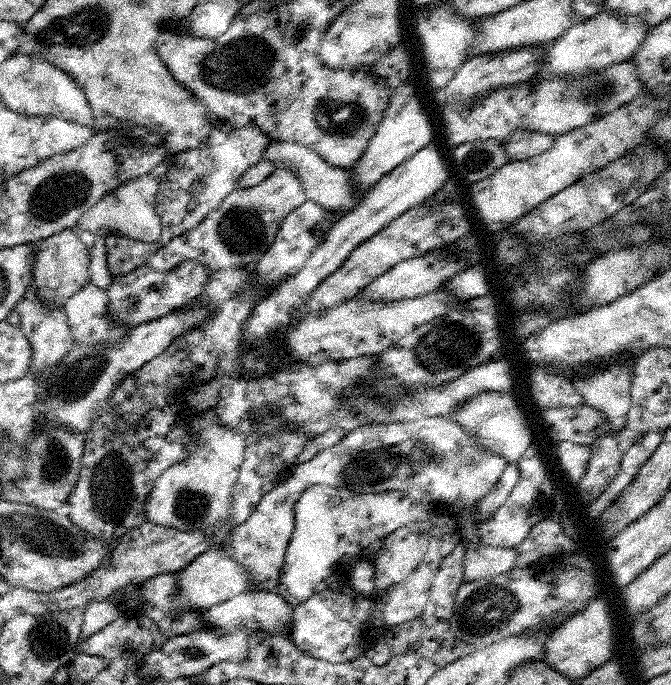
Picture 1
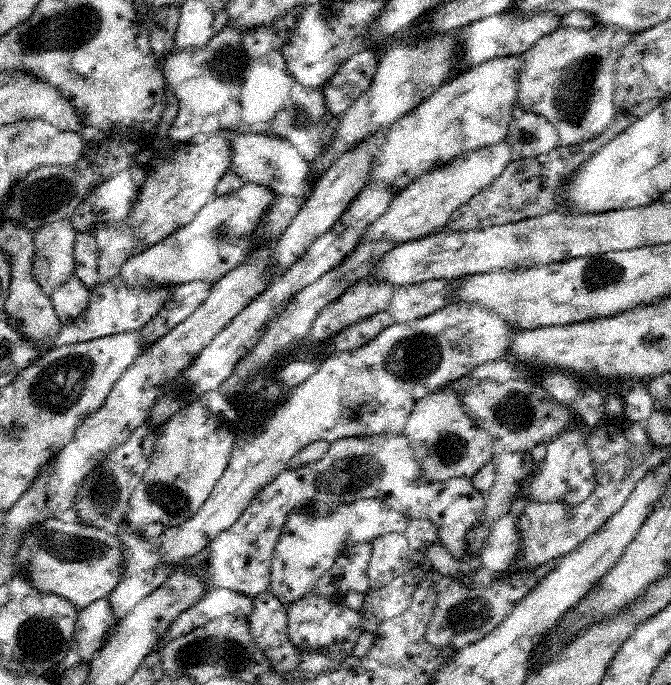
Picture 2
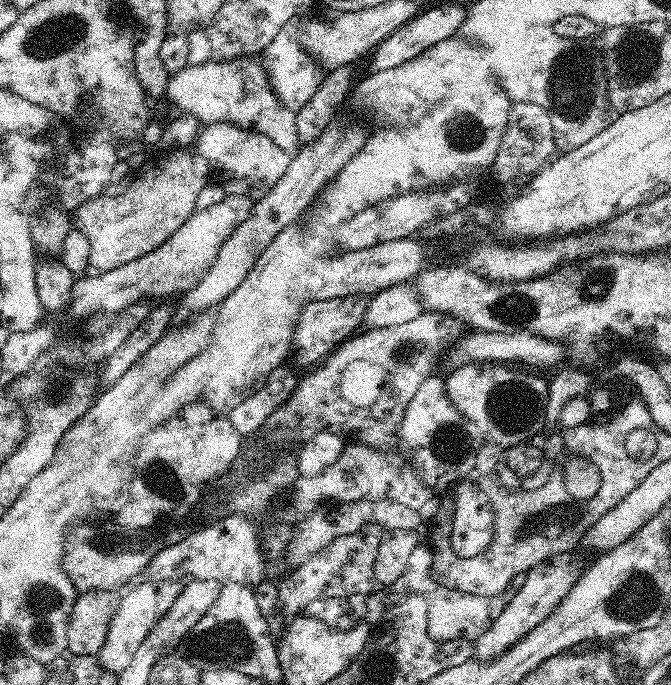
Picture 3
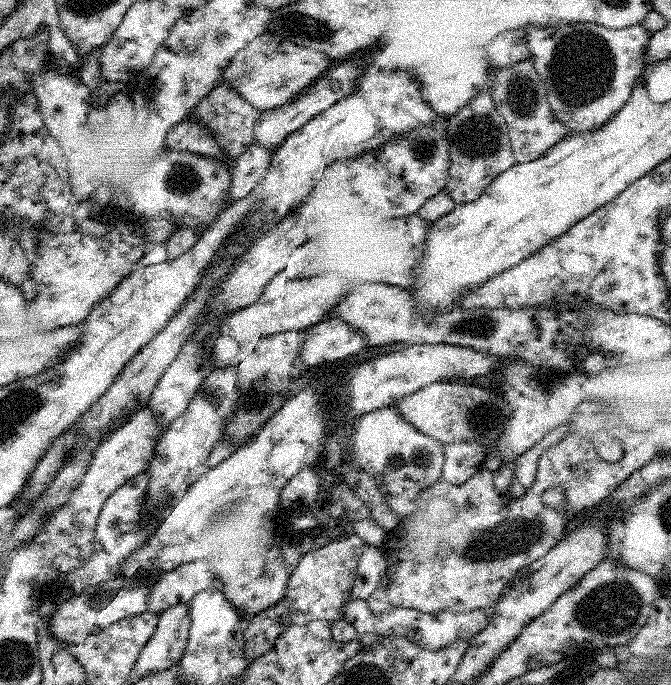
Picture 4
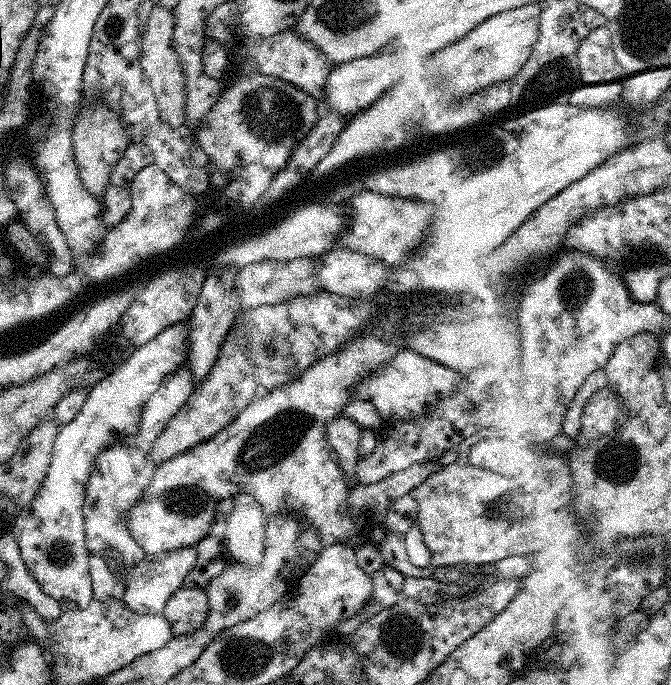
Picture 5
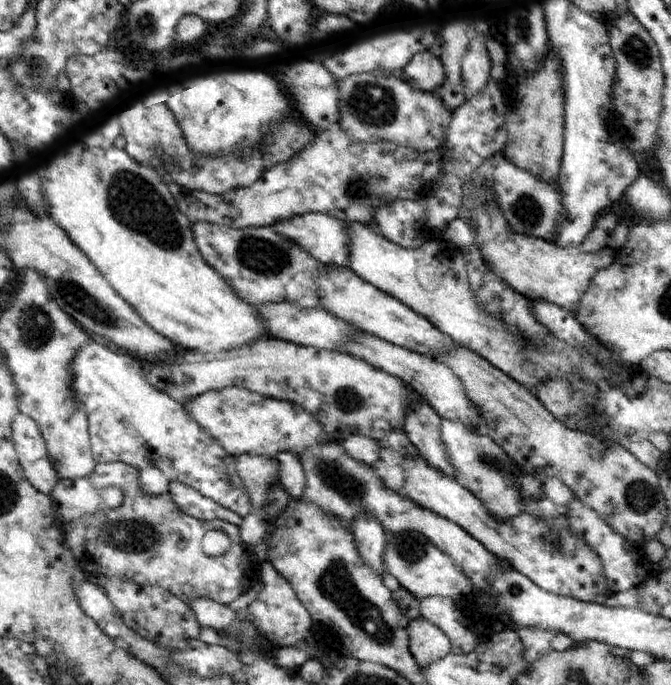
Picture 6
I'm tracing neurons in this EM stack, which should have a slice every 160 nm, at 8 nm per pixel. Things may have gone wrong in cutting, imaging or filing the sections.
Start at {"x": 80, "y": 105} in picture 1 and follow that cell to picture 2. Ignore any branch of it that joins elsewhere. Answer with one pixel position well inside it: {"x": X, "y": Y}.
{"x": 6, "y": 98}

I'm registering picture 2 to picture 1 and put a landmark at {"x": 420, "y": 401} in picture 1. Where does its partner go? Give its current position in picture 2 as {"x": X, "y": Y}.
{"x": 394, "y": 410}

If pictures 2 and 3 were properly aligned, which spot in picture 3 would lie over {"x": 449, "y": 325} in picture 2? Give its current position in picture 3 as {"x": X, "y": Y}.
{"x": 455, "y": 319}

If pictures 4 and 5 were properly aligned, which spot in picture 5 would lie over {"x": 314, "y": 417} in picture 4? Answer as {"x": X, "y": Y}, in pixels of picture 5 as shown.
{"x": 365, "y": 347}

